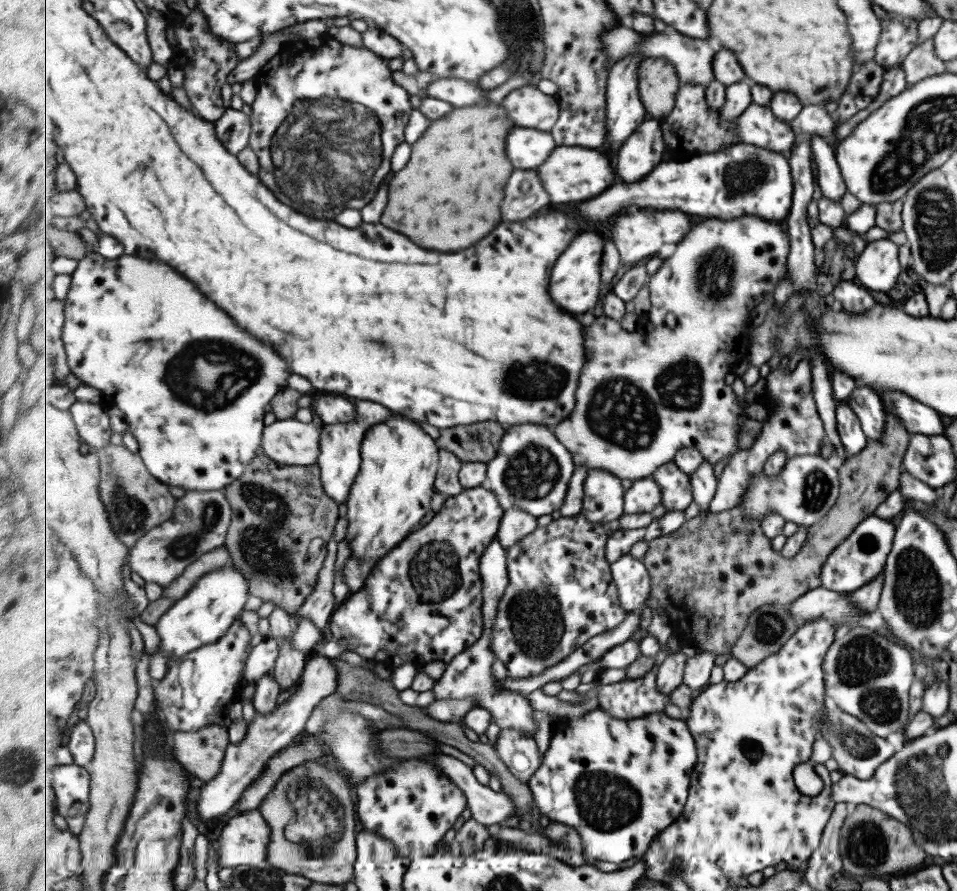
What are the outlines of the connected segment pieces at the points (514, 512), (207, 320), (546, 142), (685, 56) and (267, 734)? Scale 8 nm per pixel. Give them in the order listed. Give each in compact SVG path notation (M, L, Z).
M509 507L503 515L502 526L498 532L498 539L504 550L510 550L523 538L535 532L538 529L537 517L526 510Z
M89 252L87 257L64 269L63 283L59 292L65 302L66 324L63 340L74 382L102 390L126 414L129 429L139 443L138 452L151 474L171 487L179 486L189 491L221 490L241 478L262 448L262 438L267 426L262 419L267 412L265 406L269 406L269 402L290 384L289 376L293 374L289 362L279 354L279 351L265 344L265 341L259 340L249 330L241 328L237 320L231 318L217 304L213 304L211 298L207 298L193 282L189 282L185 276L181 276L173 266L165 262L155 262L127 253L121 258L109 260L97 252Z
M515 126L507 142L507 154L515 168L538 169L558 147L552 131Z
M668 25L660 33L654 32L653 35L641 35L634 29L617 27L608 30L602 37L604 47L610 56L612 66L620 62L627 55L643 55L644 58L666 58L670 60L678 70L681 84L699 83L707 88L708 84L715 79L713 74L713 58L715 50L711 50L712 41L687 36L679 32L673 25Z
M316 651L312 654L302 675L301 688L281 702L273 713L269 715L256 713L243 742L231 743L228 746L221 772L209 783L202 784L196 807L200 820L215 820L233 810L243 797L245 789L253 785L263 774L269 759L305 732L311 714L321 705L322 700L337 693L339 687L337 665Z

